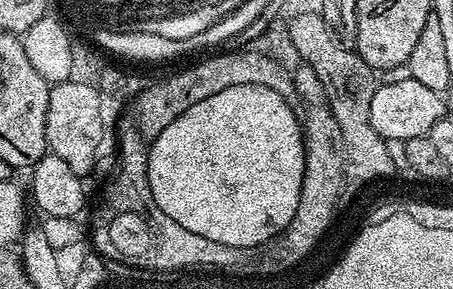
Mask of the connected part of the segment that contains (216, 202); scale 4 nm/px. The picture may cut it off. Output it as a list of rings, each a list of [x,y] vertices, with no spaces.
[[[232,88],[231,94],[211,93],[210,98],[202,98],[202,102],[195,103],[151,141],[148,150],[150,190],[154,194],[154,202],[158,202],[163,213],[174,218],[174,222],[178,222],[178,226],[186,226],[186,230],[190,230],[191,233],[202,234],[206,238],[214,239],[214,241],[225,240],[227,244],[255,242],[255,240],[263,238],[265,234],[278,231],[280,224],[290,226],[291,219],[294,218],[303,182],[303,156],[298,153],[300,147],[296,144],[288,144],[288,124],[284,120],[280,120],[280,106],[272,104],[272,96],[264,94],[263,89]]]

